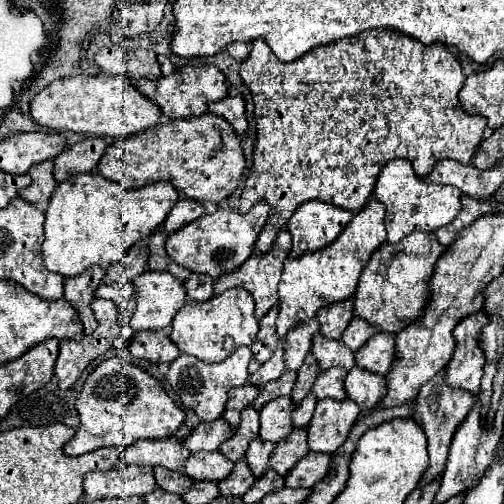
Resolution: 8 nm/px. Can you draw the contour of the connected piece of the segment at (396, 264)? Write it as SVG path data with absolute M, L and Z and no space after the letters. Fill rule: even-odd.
M416 231L404 237L398 245L384 243L364 269L358 289L354 293L354 315L376 325L380 331L400 333L412 321L418 321L428 305L430 279L436 261L444 255L446 247L434 233Z

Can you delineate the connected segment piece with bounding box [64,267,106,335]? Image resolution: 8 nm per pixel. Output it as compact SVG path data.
M90 267L84 273L76 277L64 279L64 299L74 305L74 309L80 315L80 321L84 325L84 335L90 335L96 329L96 317L90 309L90 303L94 299L94 291L102 283L102 277L106 271L102 267Z

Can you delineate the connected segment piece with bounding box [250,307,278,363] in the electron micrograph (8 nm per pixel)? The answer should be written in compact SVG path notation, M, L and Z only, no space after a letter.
M272 307L262 319L260 319L260 331L256 335L256 341L252 343L252 353L254 353L254 359L264 363L272 357L274 349L278 347L278 337L276 337L276 313L278 313L278 307Z

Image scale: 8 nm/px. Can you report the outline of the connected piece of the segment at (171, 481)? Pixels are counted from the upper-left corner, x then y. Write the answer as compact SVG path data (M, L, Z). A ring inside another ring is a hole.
M156 467L154 475L156 475L156 483L160 489L166 489L166 491L172 491L178 495L184 495L194 483L188 475L182 475L178 471L168 471L162 467Z

